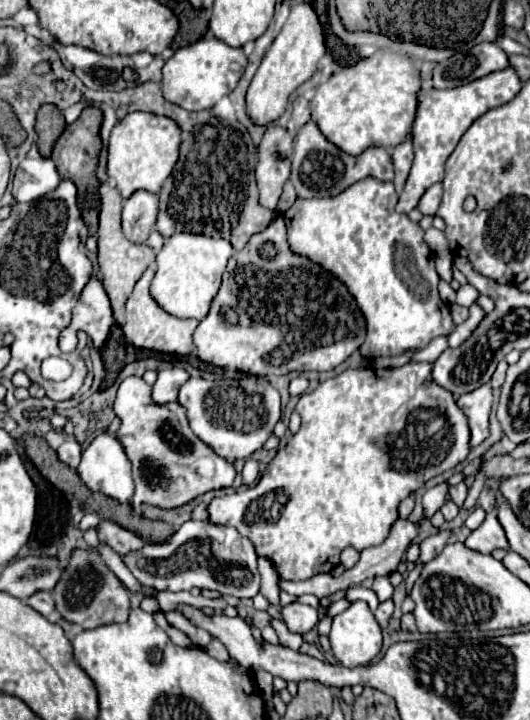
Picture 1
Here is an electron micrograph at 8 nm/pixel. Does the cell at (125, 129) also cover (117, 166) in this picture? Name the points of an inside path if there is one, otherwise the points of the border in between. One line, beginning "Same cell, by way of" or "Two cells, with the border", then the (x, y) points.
Same cell, by way of (119, 148)

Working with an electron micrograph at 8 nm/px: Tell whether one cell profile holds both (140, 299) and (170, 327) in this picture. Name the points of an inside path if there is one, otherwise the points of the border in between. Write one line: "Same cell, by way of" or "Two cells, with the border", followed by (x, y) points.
Same cell, by way of (152, 318)

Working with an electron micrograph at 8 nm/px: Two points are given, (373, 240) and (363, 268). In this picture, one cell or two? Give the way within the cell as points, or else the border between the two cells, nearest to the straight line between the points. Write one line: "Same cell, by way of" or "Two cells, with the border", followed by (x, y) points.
Same cell, by way of (369, 263)

